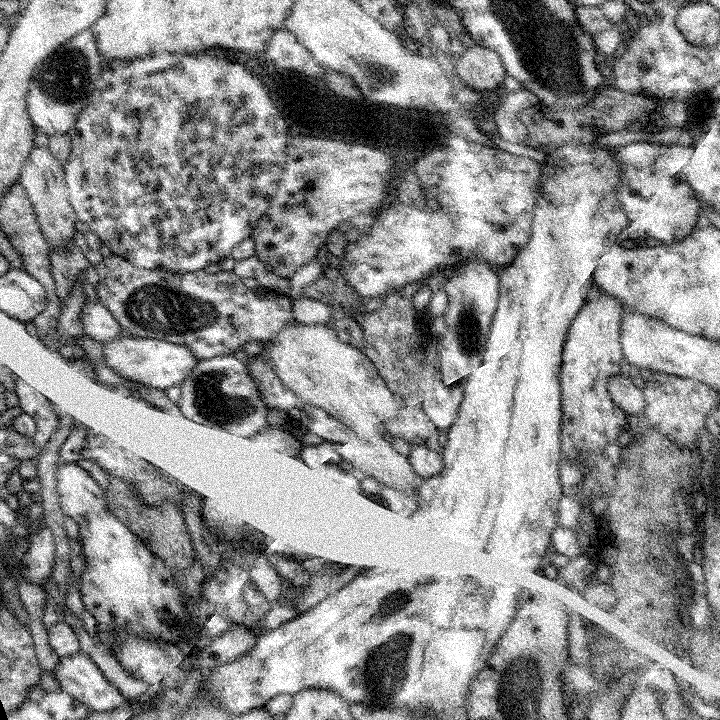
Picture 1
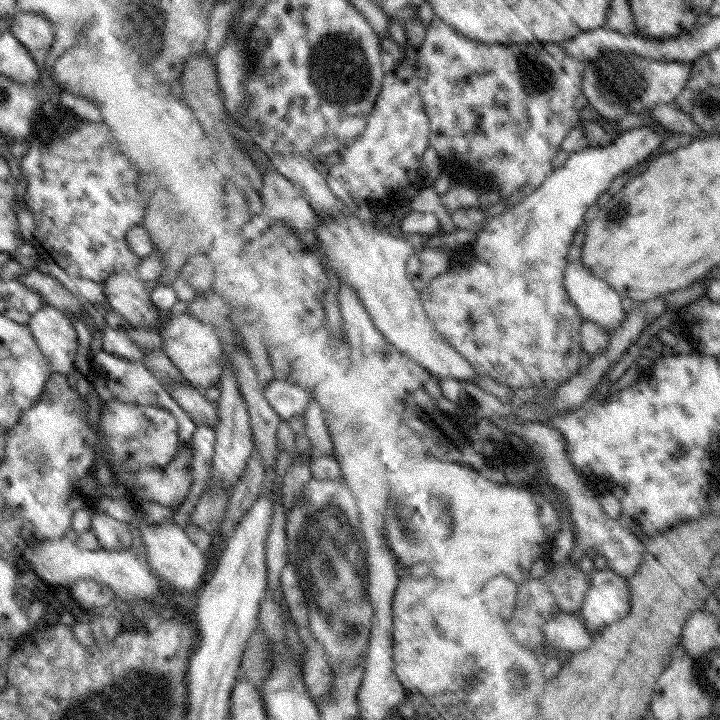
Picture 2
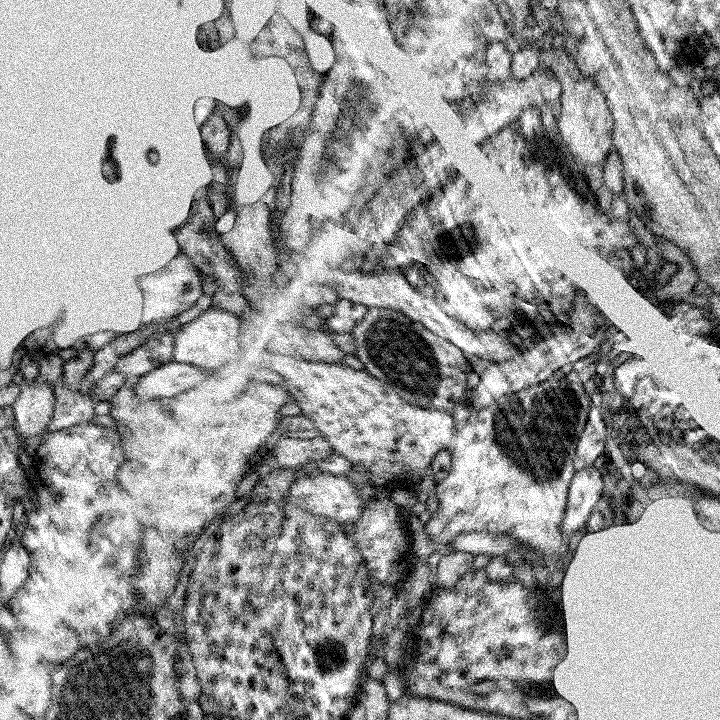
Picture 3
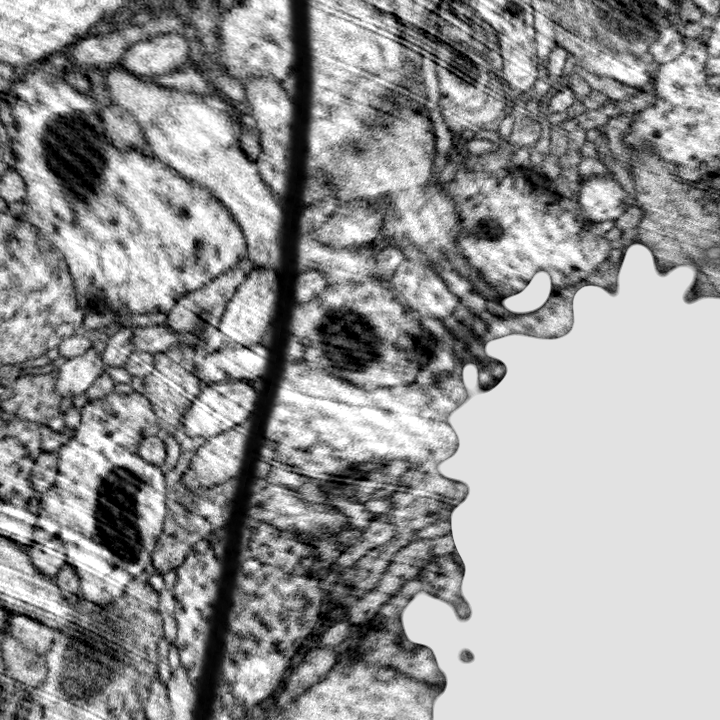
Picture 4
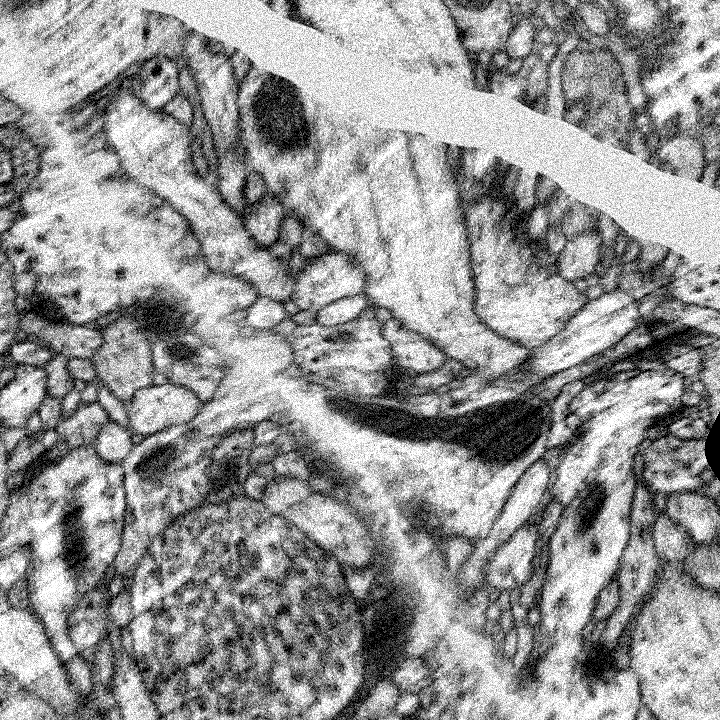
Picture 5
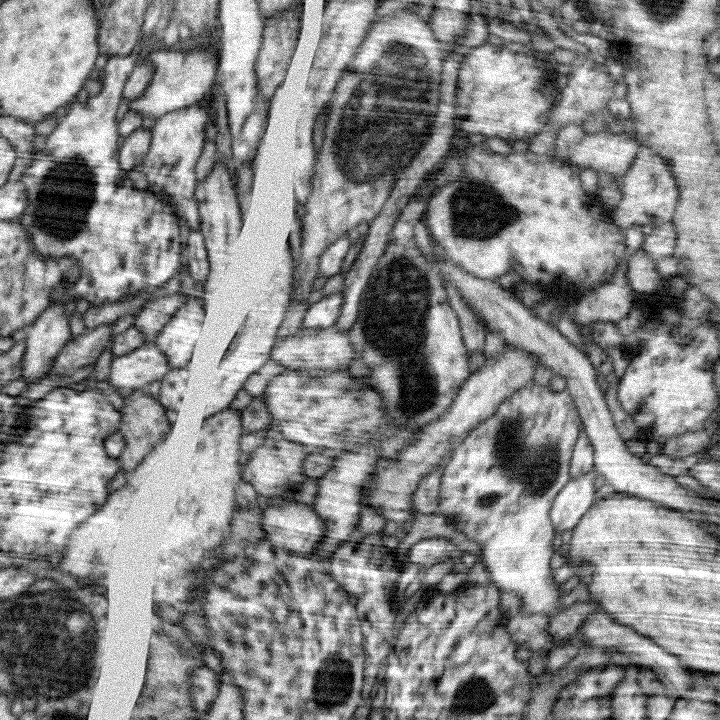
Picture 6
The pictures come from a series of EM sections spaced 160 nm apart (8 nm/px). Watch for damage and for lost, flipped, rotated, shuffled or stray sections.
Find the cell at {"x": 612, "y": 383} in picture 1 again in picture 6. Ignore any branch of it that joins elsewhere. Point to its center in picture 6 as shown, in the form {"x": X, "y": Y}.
{"x": 649, "y": 195}

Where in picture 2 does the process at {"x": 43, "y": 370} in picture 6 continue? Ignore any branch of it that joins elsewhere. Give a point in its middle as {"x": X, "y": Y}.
{"x": 57, "y": 337}

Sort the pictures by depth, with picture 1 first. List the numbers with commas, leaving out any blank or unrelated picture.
1, 5, 4, 3, 6, 2

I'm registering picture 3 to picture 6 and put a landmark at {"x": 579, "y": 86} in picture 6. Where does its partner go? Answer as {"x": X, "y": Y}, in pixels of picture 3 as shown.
{"x": 516, "y": 27}

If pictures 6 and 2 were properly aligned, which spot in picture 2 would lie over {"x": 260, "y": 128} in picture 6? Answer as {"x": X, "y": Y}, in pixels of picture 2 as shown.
{"x": 253, "y": 565}

